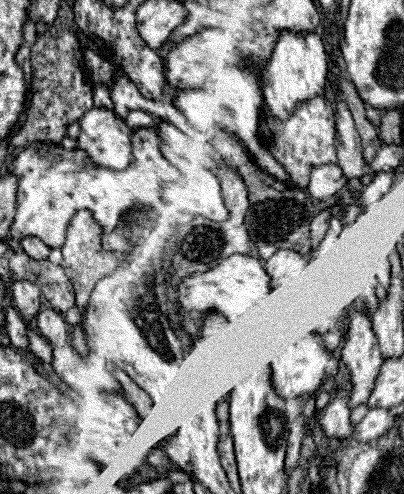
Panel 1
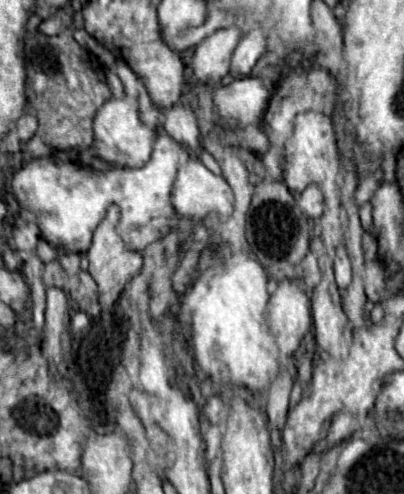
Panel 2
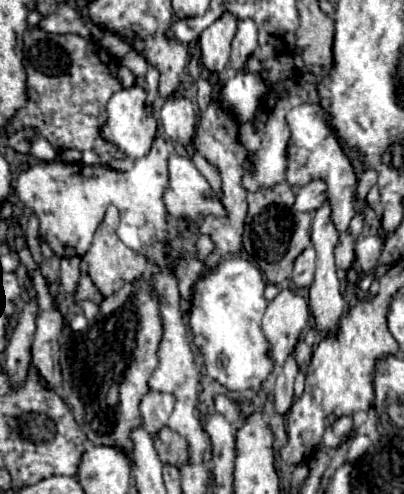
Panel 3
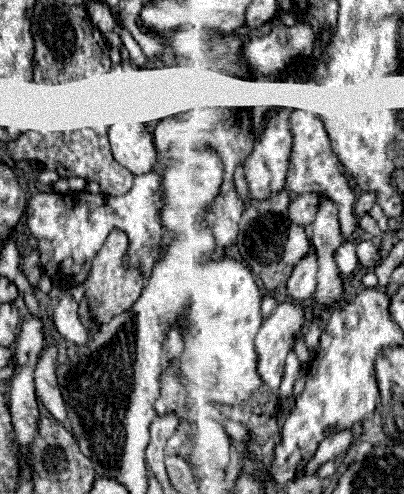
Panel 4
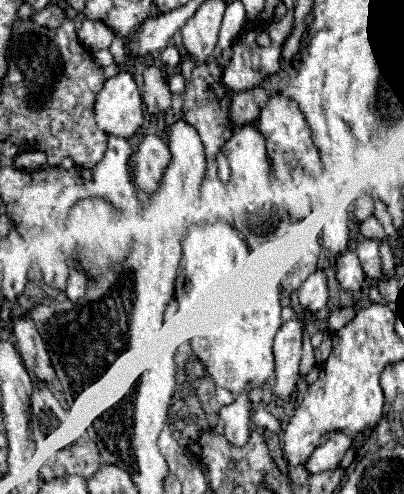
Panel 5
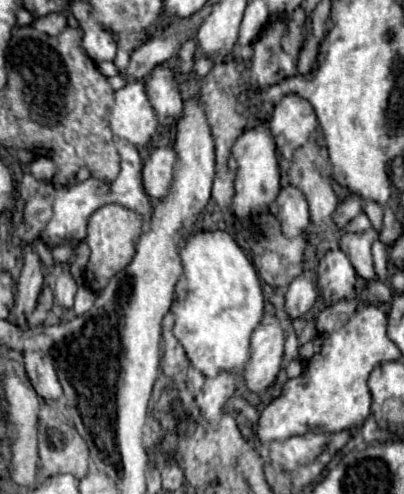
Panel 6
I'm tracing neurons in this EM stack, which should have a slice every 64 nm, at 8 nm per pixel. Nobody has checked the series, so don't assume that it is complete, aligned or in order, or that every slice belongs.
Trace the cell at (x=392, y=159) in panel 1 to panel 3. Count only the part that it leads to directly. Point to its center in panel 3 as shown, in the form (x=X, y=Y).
(x=370, y=177)

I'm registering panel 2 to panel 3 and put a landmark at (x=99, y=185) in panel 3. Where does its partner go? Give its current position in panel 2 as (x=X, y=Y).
(x=100, y=184)

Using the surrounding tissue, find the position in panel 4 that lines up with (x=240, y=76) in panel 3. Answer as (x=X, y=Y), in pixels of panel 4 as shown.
(x=254, y=41)

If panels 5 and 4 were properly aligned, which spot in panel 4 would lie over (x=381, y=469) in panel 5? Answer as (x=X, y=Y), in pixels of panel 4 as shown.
(x=373, y=469)

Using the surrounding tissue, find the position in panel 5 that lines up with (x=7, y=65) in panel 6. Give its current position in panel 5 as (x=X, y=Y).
(x=5, y=58)

